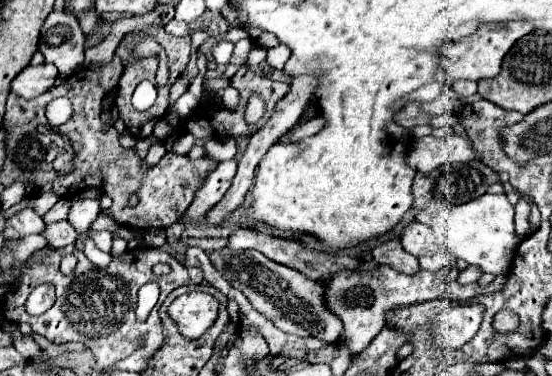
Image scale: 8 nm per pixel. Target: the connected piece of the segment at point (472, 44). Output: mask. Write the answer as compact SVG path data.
M511 21L511 23L483 23L483 27L479 27L479 31L457 39L455 43L445 43L443 53L441 53L441 67L445 69L445 73L449 75L449 79L457 81L457 79L465 79L465 81L479 81L479 79L489 79L499 75L501 71L501 61L505 57L505 53L513 47L513 43L531 33L535 27L531 27L531 23L523 23L523 21Z

